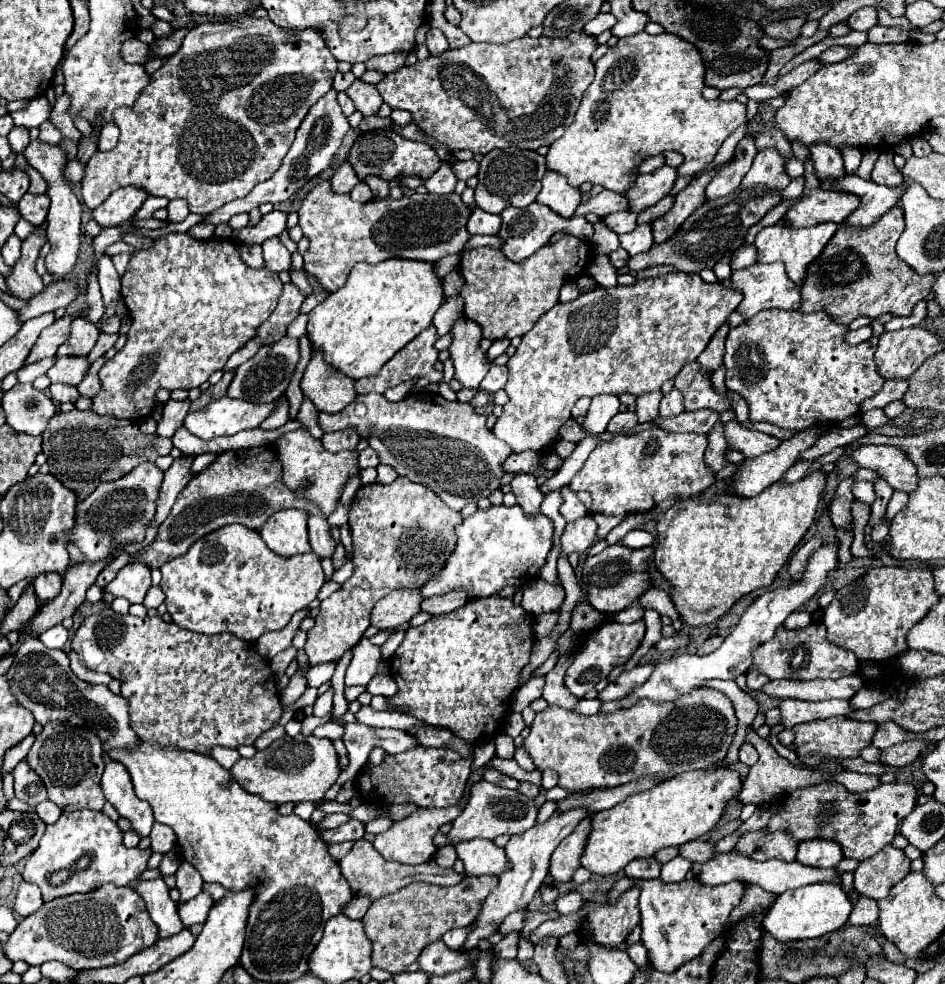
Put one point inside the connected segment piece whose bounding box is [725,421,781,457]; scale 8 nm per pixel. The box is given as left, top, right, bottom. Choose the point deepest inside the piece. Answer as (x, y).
(751, 443)

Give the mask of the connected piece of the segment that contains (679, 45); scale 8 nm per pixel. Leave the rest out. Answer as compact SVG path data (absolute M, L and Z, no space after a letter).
M645 31L637 33L637 35L631 35L631 37L625 37L625 39L619 39L615 47L611 47L597 63L595 63L595 79L593 83L587 87L583 99L581 99L581 105L575 113L575 119L573 123L565 129L565 133L549 147L549 153L547 153L547 171L555 171L555 173L561 173L567 177L569 185L571 187L581 187L585 181L591 181L593 185L603 185L605 189L609 191L615 191L615 193L625 193L625 187L631 187L633 185L633 179L637 177L637 167L641 165L641 161L647 157L647 155L659 155L659 153L665 153L665 151L677 151L684 157L684 164L678 168L678 176L695 175L697 171L701 171L703 167L707 167L717 149L721 147L721 143L731 135L731 131L739 125L745 125L747 123L747 117L745 117L745 105L739 103L739 101L705 101L701 91L705 87L703 83L703 75L705 75L705 67L701 63L701 55L697 51L697 47L693 47L693 43L677 37L677 35L671 35L671 33L663 33L663 35L649 35Z

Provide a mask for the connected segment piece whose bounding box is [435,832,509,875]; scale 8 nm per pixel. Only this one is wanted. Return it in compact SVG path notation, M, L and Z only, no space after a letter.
M439 832L435 837L435 843L437 847L445 847L445 845L455 847L457 857L465 863L467 875L501 875L503 871L509 869L505 851L489 839L469 839L469 841L459 841L455 845L449 843L447 835Z

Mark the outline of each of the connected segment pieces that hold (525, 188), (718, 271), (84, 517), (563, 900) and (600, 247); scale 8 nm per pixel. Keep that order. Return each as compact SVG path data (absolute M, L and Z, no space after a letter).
M509 147L505 151L491 151L483 157L479 167L479 185L475 189L475 203L483 211L501 213L505 207L527 207L537 199L541 191L541 179L545 175L545 157L537 151L521 151Z
M731 256L724 257L716 263L713 268L713 271L718 279L718 281L724 281L729 279L731 276L731 267L730 267Z
M141 463L131 471L131 475L101 483L81 505L77 505L77 521L69 533L69 541L83 551L85 561L103 559L113 549L125 551L129 543L137 543L137 539L145 535L149 519L153 519L161 479L161 469L157 469L153 463Z
M570 892L562 897L559 897L556 901L556 908L560 914L569 914L577 911L584 904L583 898L577 892Z
M599 221L599 223L595 225L595 233L593 233L591 243L593 243L593 247L595 247L597 253L609 255L611 251L615 251L615 249L619 247L619 237L617 237L617 233L609 231L603 221Z

